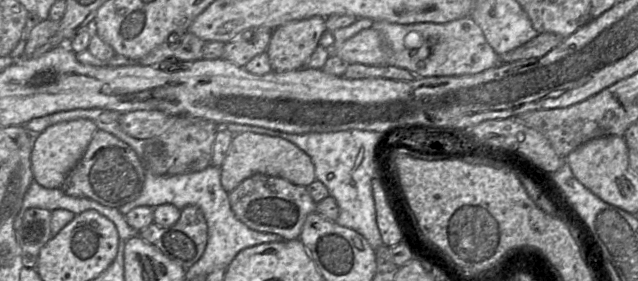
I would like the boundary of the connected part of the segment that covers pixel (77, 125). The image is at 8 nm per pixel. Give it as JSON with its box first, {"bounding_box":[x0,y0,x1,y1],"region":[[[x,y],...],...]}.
{"bounding_box":[31,119,97,189],"region":[[[75,119],[57,123],[40,134],[35,134],[31,164],[36,182],[48,189],[61,188],[66,176],[82,158],[97,130],[92,120]]]}

